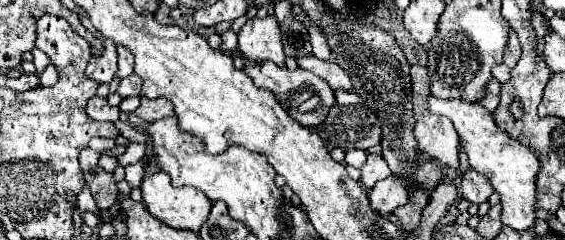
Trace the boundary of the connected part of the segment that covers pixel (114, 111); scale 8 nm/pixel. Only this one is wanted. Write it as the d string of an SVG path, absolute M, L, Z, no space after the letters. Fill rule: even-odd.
M92 96L86 104L86 112L92 120L100 120L100 122L116 122L118 120L118 114L120 114L120 108L114 108L110 106L104 98L100 96Z

